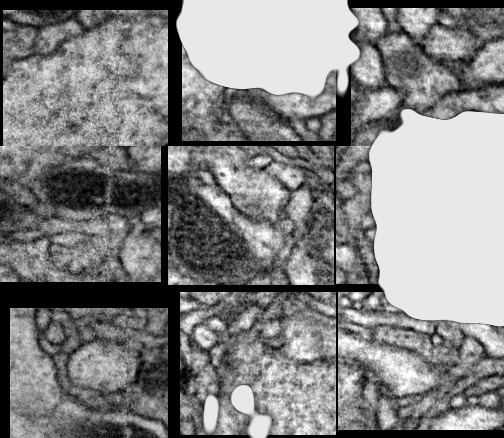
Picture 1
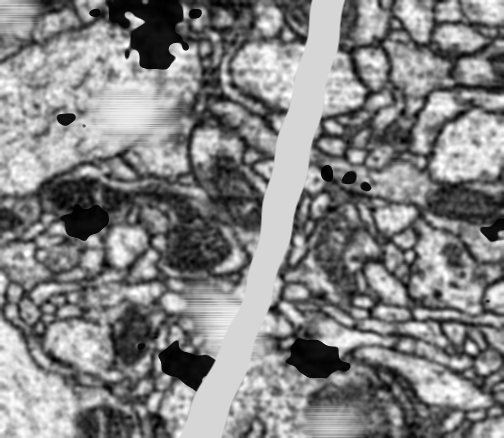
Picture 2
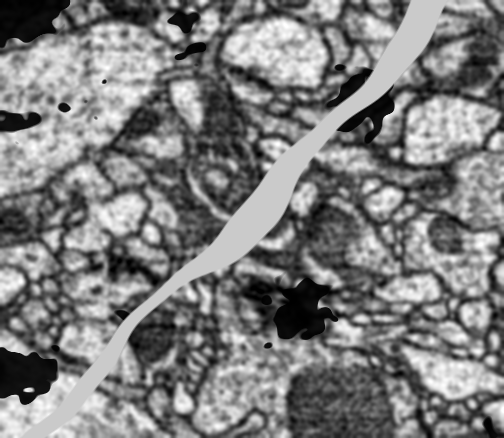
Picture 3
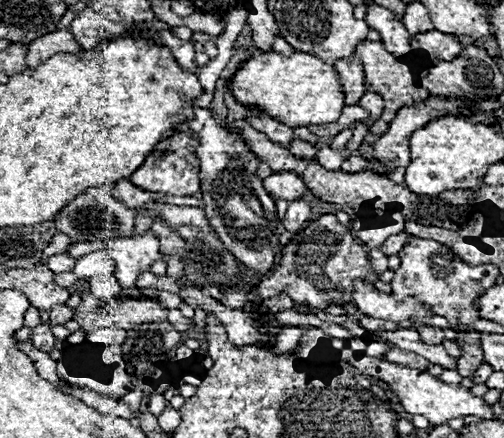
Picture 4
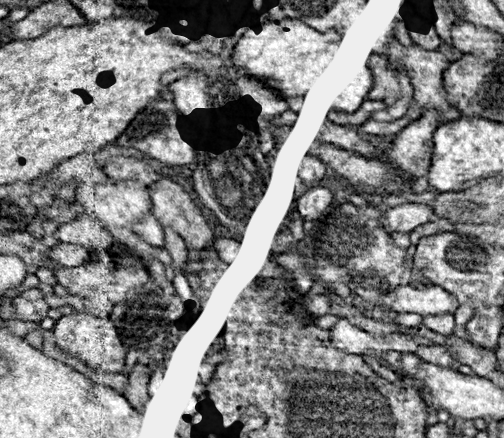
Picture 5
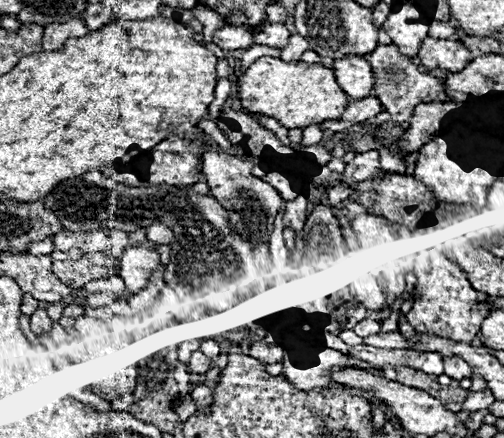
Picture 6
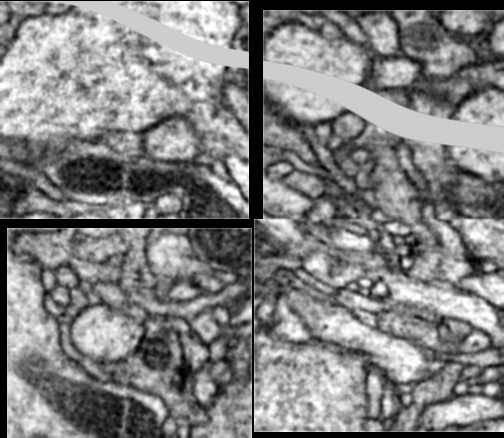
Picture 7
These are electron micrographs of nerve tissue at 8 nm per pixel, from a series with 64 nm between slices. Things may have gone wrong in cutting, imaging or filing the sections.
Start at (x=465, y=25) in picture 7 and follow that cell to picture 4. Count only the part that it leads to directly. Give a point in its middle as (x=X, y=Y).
(x=434, y=45)

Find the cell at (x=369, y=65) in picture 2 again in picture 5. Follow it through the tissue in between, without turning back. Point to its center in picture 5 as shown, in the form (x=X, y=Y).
(x=387, y=74)

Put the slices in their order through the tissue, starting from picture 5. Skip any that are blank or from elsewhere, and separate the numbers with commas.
5, 3, 4, 2, 6, 1, 7

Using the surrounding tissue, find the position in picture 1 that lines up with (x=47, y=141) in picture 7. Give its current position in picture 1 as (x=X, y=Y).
(x=30, y=156)

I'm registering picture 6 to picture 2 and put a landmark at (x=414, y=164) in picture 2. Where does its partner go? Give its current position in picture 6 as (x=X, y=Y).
(x=397, y=173)

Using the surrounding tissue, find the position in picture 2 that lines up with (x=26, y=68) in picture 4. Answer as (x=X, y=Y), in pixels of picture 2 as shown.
(x=32, y=44)

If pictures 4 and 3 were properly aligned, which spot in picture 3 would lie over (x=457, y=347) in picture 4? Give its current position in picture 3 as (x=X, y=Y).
(x=466, y=324)

